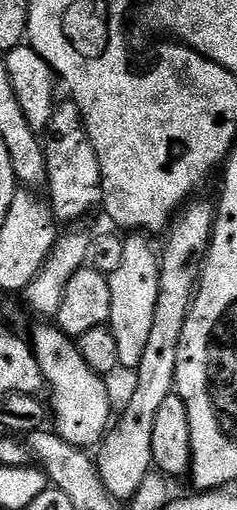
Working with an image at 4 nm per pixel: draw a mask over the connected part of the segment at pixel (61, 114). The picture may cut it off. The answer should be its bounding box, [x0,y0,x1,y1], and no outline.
[45,99,102,221]

